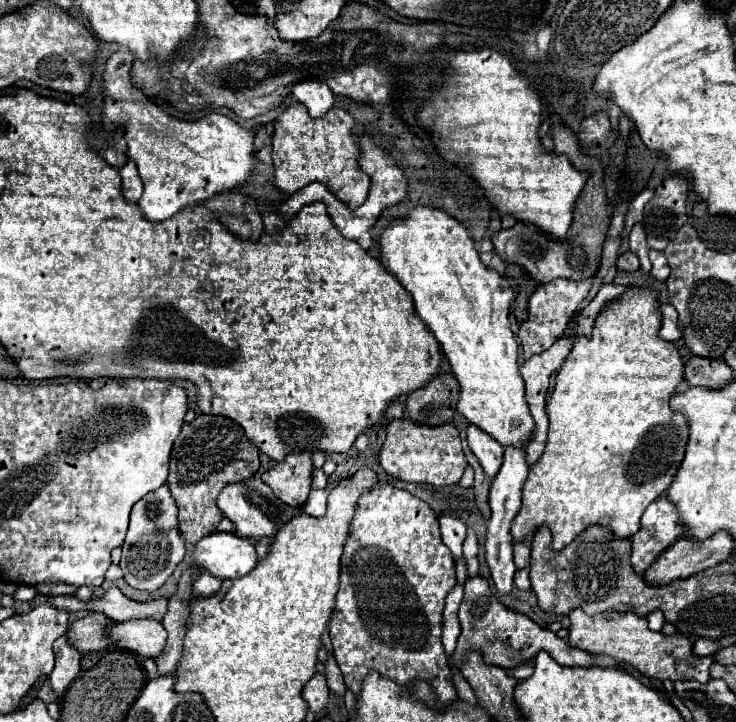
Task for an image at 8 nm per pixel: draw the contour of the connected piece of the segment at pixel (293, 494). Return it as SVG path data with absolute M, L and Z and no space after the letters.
M290 453L284 461L274 463L260 479L286 505L302 507L310 493L312 457L310 453Z

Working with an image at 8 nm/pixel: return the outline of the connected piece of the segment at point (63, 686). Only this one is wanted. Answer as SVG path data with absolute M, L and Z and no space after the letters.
M62 635L54 643L54 657L56 657L56 667L50 673L50 685L60 697L74 681L74 677L80 673L82 651L68 641L68 635Z

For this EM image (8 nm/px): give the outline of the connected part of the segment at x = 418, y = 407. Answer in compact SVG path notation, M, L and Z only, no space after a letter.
M440 373L424 389L408 395L404 417L416 425L450 423L458 401L458 381L452 373Z

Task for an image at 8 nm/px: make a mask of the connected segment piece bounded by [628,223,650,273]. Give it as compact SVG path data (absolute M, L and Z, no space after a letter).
M636 223L636 225L632 227L628 241L630 241L630 251L638 255L642 269L648 273L648 271L650 271L650 259L648 259L650 247L648 247L648 243L646 243L646 235L644 235L644 229L642 229L640 223Z

